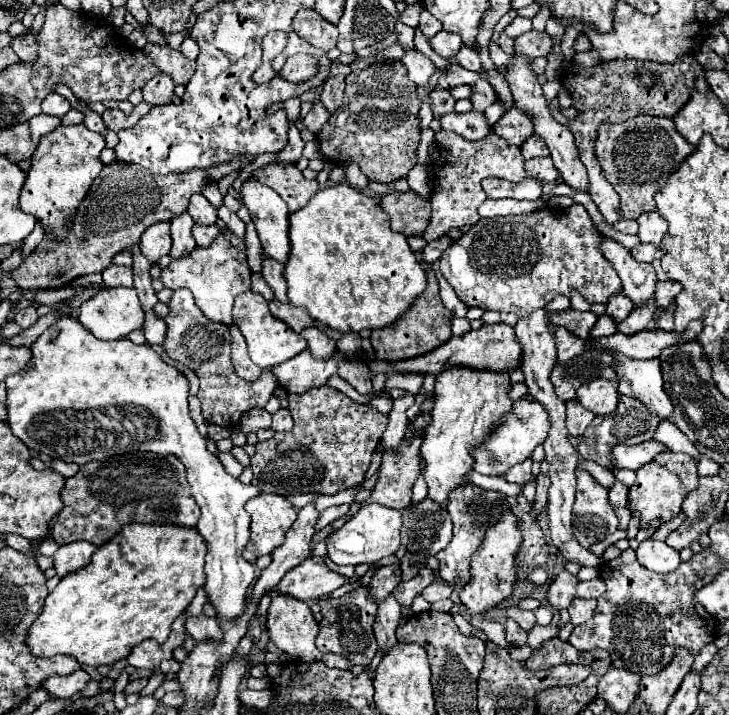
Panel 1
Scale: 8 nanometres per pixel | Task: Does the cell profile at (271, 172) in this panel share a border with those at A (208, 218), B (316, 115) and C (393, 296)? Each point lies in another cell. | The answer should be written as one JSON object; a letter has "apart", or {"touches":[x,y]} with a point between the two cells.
{"A":"apart","B":"apart","C":{"touches":[306,204]}}

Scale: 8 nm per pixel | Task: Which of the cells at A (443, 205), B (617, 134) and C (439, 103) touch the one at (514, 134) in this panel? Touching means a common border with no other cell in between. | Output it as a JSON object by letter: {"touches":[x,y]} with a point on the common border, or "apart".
{"A":{"touches":[504,139]},"B":"apart","C":"apart"}

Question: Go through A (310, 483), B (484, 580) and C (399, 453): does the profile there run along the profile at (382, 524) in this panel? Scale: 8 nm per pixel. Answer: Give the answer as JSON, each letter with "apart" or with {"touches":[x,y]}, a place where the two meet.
{"A":"apart","B":"apart","C":{"touches":[384,505]}}

